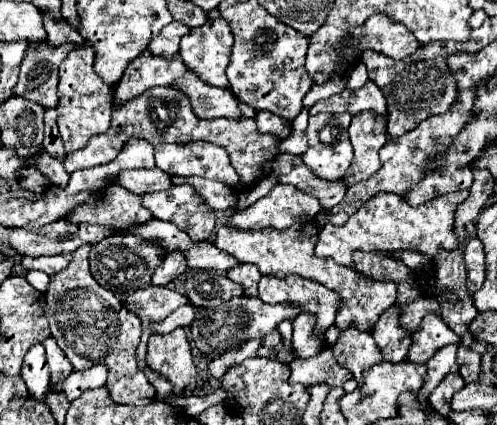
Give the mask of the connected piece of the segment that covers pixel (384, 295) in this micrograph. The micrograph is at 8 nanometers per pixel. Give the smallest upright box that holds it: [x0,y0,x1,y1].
[214,223,396,331]

